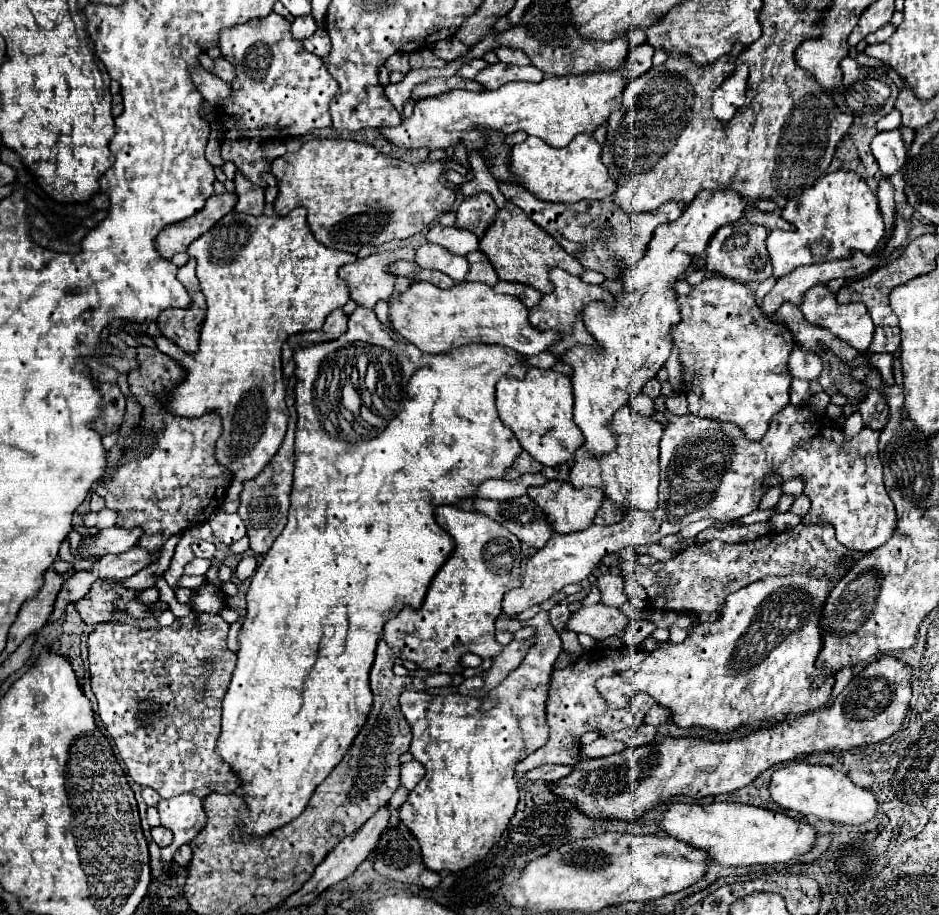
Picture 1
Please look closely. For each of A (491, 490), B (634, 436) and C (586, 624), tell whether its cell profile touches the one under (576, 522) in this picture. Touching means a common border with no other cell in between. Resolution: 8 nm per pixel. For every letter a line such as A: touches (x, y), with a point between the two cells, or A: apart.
A: touches (534, 485)
B: touches (588, 486)
C: apart

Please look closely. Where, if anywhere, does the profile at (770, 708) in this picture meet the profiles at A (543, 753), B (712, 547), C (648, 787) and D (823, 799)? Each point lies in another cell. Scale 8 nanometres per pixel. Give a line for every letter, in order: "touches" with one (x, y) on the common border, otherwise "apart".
A: touches (634, 695)
B: touches (777, 576)
C: touches (788, 718)
D: apart

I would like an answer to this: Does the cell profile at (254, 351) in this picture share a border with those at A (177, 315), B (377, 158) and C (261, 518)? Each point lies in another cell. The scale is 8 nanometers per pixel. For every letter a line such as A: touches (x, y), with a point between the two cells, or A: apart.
A: touches (200, 330)
B: touches (312, 230)
C: touches (276, 450)

